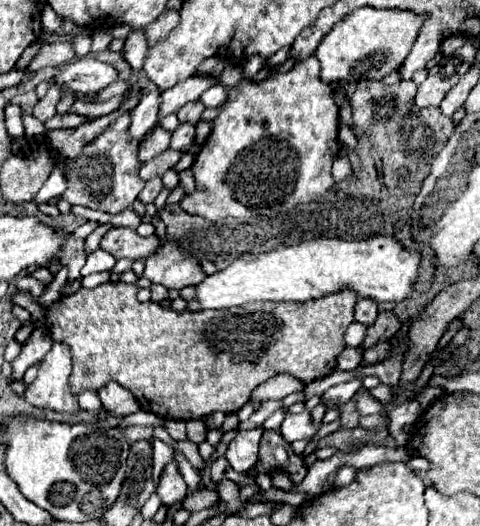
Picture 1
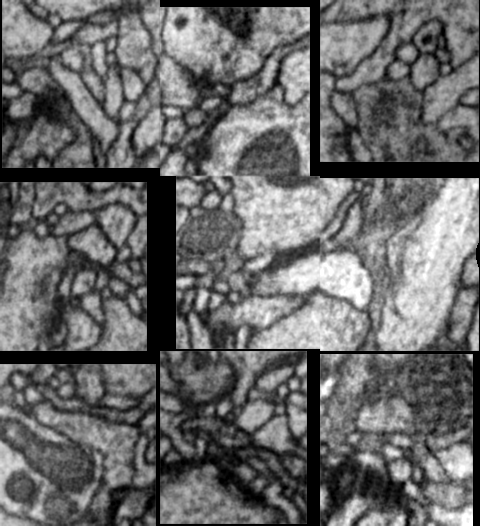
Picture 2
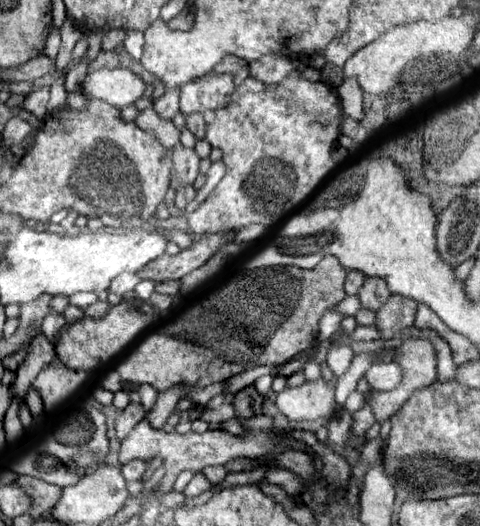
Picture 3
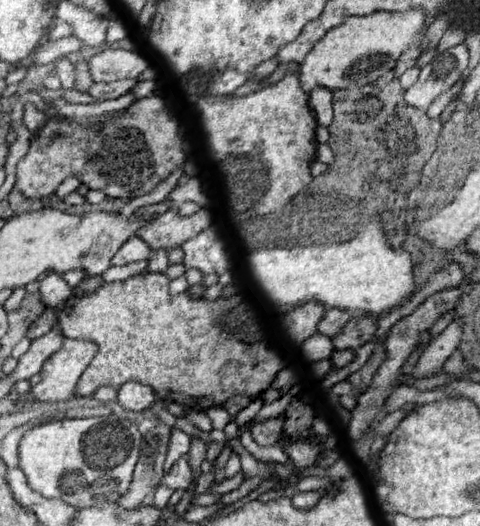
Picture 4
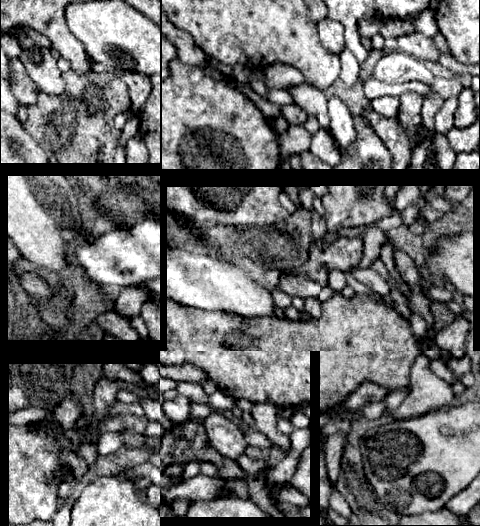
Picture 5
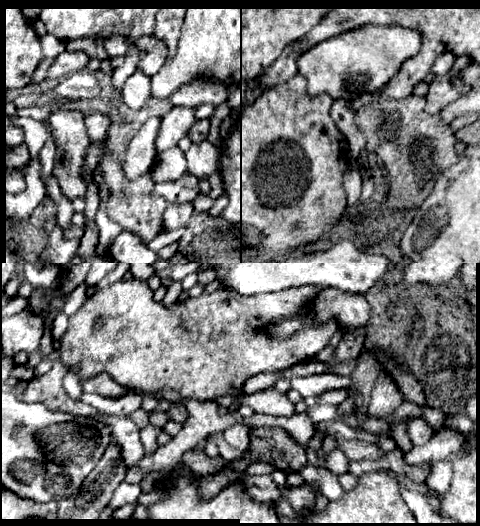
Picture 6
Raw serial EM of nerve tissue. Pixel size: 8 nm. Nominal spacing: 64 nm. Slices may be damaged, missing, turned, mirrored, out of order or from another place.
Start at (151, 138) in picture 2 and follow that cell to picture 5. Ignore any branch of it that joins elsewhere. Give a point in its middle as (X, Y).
(314, 103)

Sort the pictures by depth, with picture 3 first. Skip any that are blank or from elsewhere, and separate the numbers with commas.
3, 4, 1, 5, 6, 2

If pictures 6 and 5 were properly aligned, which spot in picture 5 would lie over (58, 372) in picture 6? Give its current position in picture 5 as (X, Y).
(418, 372)

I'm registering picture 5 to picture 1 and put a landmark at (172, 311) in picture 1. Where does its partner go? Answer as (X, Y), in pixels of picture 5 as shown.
(302, 323)

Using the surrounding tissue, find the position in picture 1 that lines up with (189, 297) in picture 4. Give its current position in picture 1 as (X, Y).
(155, 307)

